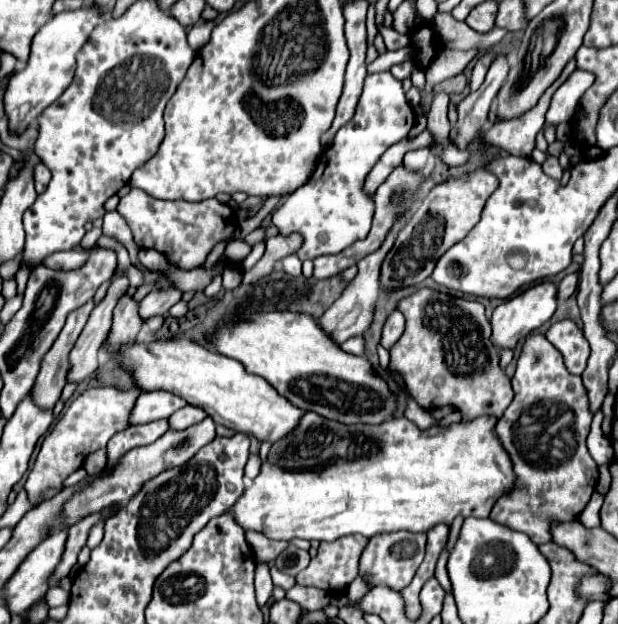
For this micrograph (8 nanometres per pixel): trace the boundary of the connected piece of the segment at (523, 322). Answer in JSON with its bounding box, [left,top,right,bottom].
[491,280,557,348]

